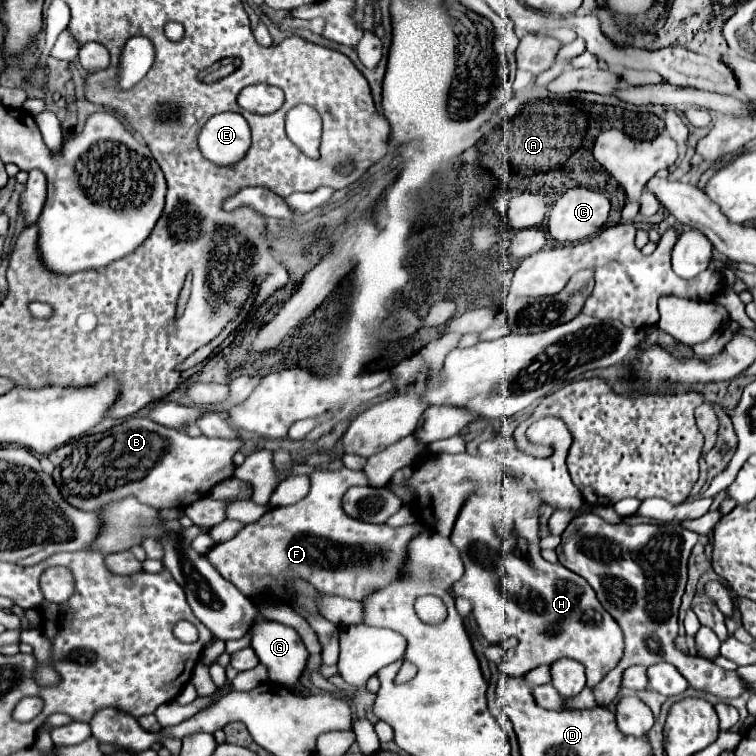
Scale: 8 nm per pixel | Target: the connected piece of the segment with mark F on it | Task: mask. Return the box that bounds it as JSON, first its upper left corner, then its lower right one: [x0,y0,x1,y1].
[208,469,424,613]

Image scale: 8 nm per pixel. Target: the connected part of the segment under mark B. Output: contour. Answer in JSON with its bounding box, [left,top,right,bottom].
[48,417,244,511]

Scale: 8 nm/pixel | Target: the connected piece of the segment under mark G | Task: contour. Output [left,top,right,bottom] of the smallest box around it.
[250,617,308,687]

